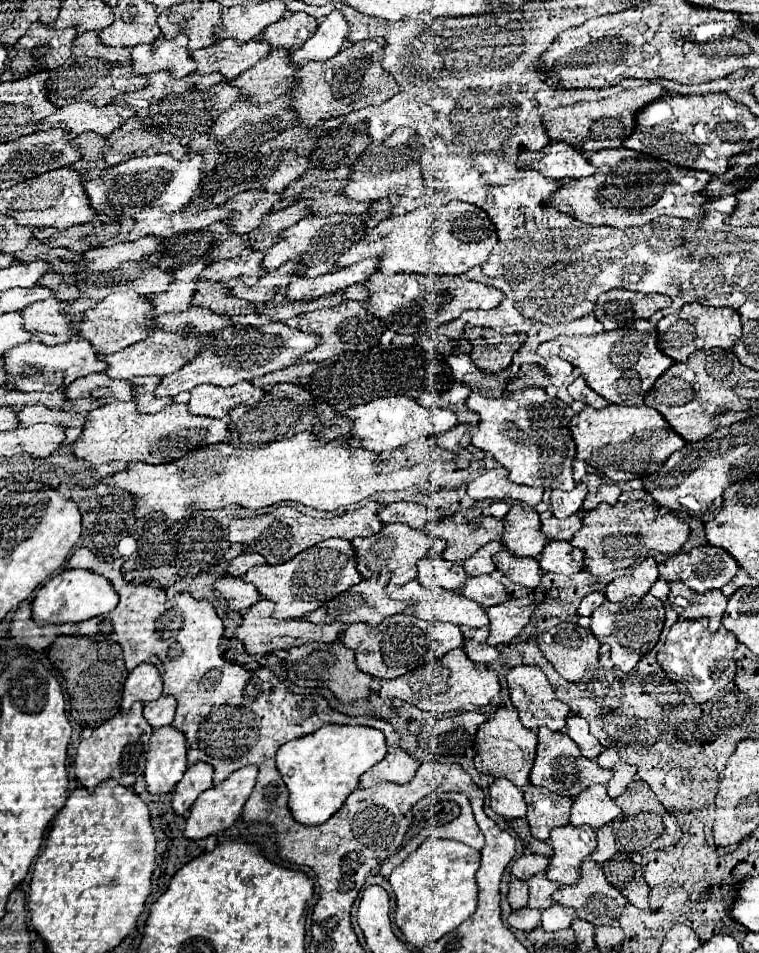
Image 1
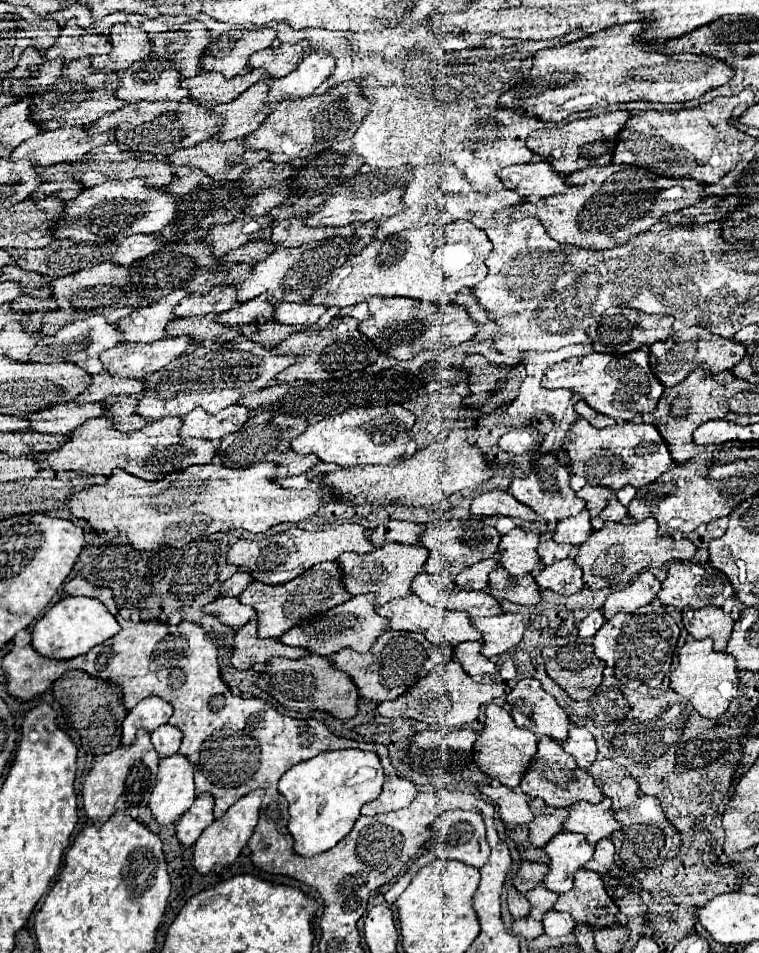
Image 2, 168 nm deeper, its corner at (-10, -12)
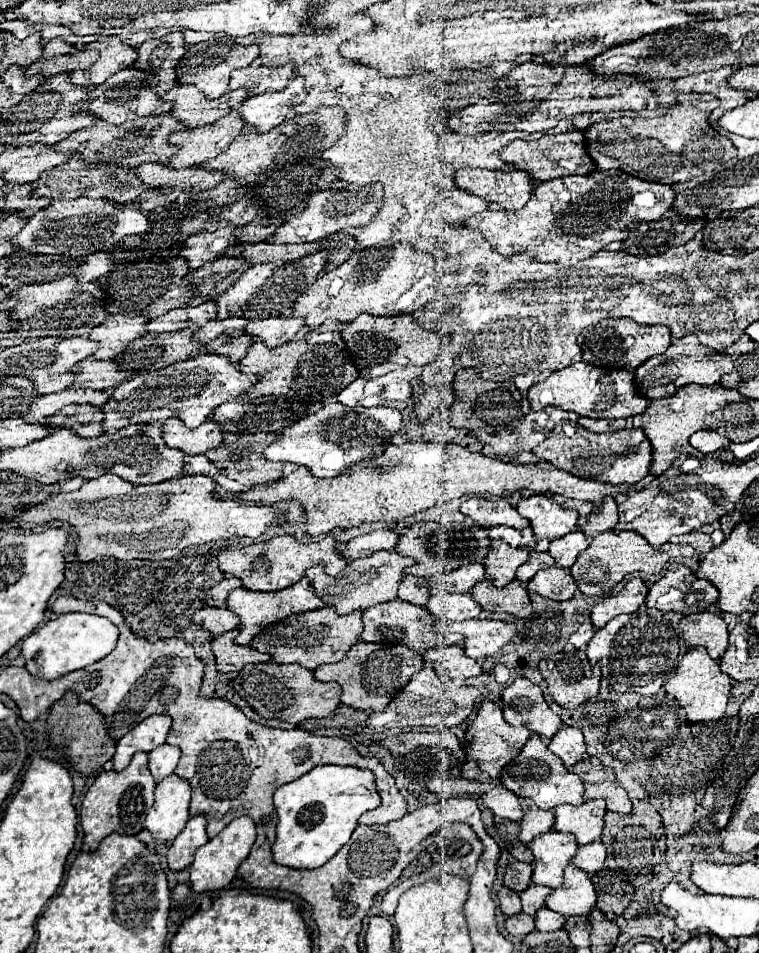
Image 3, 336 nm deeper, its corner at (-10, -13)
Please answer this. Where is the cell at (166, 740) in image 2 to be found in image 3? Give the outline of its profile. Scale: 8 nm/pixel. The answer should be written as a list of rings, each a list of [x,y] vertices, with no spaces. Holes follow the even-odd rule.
[[[163,743],[149,753],[149,769],[151,769],[155,781],[161,781],[163,777],[167,777],[175,771],[175,767],[179,763],[179,755],[181,755],[181,749],[175,745],[169,745],[169,743]]]

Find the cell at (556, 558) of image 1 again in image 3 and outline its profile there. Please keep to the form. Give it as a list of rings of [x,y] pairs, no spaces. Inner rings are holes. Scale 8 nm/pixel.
[[[555,565],[555,567],[547,567],[547,569],[539,571],[527,583],[527,589],[529,589],[529,593],[539,593],[553,601],[567,601],[575,595],[577,583],[575,583],[573,575],[569,573],[569,569]]]

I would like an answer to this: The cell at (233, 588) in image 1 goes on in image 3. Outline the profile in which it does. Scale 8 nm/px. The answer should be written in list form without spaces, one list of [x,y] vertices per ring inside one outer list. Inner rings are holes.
[[[203,607],[193,613],[193,619],[197,625],[203,625],[213,635],[223,635],[231,629],[237,629],[239,625],[239,617],[225,607]]]

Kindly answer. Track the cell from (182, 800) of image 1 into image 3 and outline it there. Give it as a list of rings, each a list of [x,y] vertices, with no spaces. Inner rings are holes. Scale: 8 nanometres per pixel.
[[[195,815],[187,821],[185,829],[177,835],[167,853],[167,863],[171,869],[185,869],[195,855],[195,849],[207,843],[207,819],[205,815]]]

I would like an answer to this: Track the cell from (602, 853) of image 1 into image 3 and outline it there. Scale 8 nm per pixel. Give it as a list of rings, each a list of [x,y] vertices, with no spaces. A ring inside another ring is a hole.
[[[593,841],[579,847],[579,853],[573,857],[573,863],[585,873],[595,875],[605,867],[605,857],[607,857],[605,845],[601,841]]]

